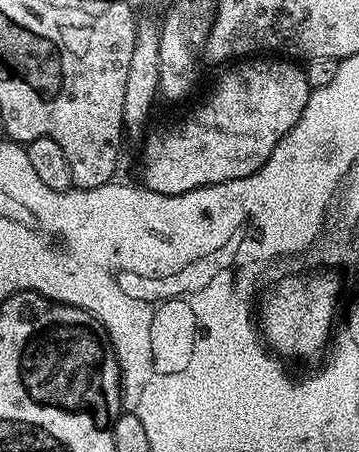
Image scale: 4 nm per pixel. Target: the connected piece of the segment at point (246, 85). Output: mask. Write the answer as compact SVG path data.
M263 54L258 58L244 59L231 67L228 67L228 72L212 86L211 93L196 106L195 112L189 113L184 120L173 121L168 128L151 128L146 133L147 141L143 144L142 183L149 191L181 195L210 184L245 178L266 162L273 154L274 147L289 134L301 118L313 90L307 81L306 71L294 59Z

